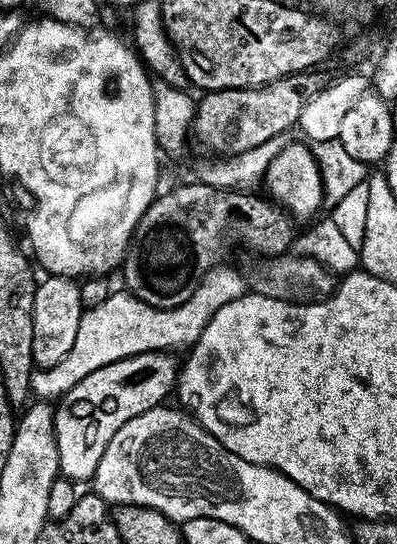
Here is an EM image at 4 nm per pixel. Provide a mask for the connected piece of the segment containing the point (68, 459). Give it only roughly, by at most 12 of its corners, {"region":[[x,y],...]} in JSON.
{"region":[[179,360],[88,373],[54,413],[58,470],[93,480],[108,441],[171,398]]}

